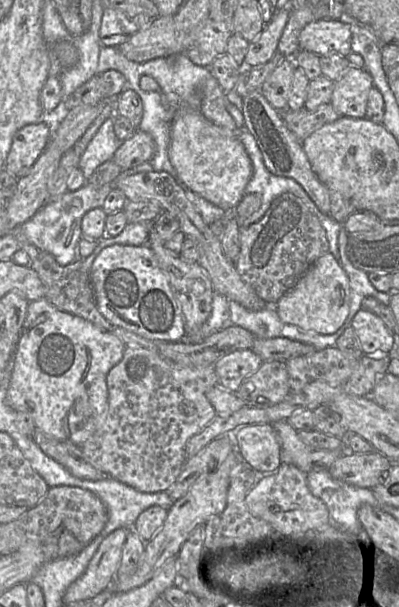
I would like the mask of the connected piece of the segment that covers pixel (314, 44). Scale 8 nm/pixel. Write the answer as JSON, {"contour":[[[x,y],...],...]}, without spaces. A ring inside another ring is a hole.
{"contour":[[[319,19],[307,24],[300,32],[300,50],[320,57],[338,54],[347,57],[351,51],[351,27],[332,19]]]}

